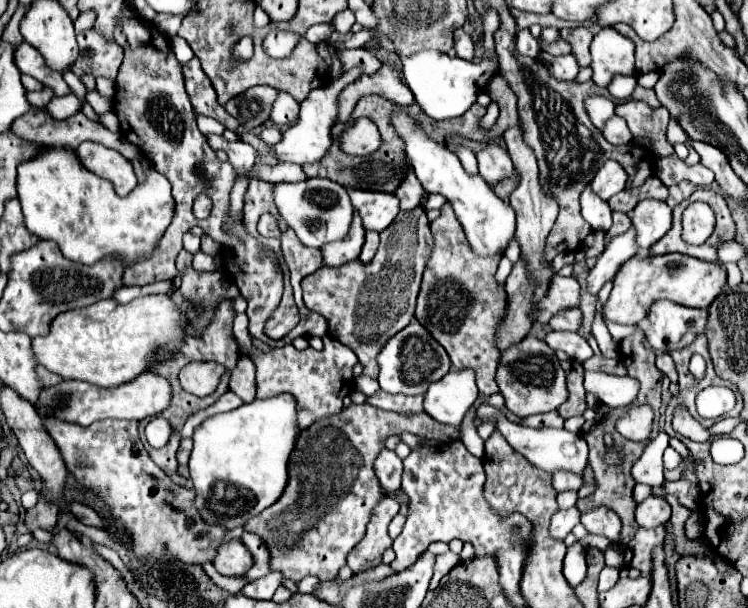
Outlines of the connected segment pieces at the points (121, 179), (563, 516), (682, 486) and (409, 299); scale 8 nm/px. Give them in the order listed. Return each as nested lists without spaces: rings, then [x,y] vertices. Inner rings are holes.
[[[83,141],[77,147],[77,155],[81,163],[99,177],[107,177],[113,185],[117,195],[125,197],[137,187],[137,177],[129,159],[125,159],[119,151],[107,149],[95,141]]]
[[[571,507],[567,511],[557,511],[549,523],[549,535],[563,541],[571,533],[571,529],[579,523],[579,517],[581,513],[577,507]]]
[[[678,480],[665,481],[667,493],[677,493],[681,505],[689,507],[689,509],[697,509],[697,499],[699,499],[699,488],[697,483]]]
[[[417,207],[413,211],[401,211],[399,217],[395,217],[395,221],[381,233],[381,245],[371,263],[365,265],[361,261],[349,261],[341,267],[321,267],[301,281],[305,305],[329,321],[329,335],[347,345],[357,355],[359,363],[363,365],[363,373],[371,379],[377,379],[379,375],[379,365],[375,361],[379,351],[395,333],[407,327],[413,319],[415,297],[419,293],[421,275],[431,257],[431,249],[433,237],[429,231],[429,219],[425,211]]]

